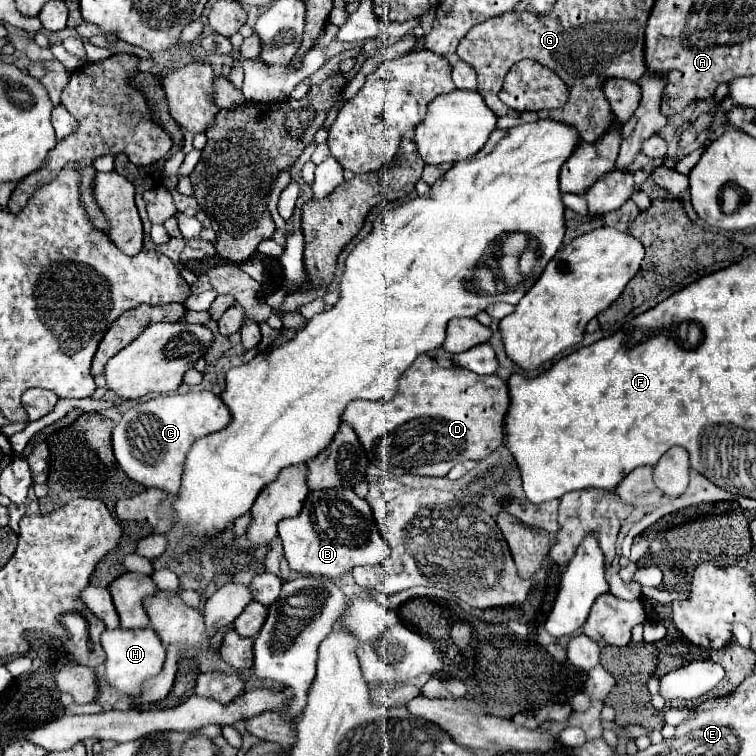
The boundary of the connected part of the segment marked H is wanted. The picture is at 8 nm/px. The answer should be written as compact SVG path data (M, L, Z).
M152 628L106 630L102 634L102 648L106 652L106 672L104 672L106 682L126 698L134 698L134 700L146 692L144 682L150 680L150 676L158 676L162 672L164 658L166 658L166 648L162 646L162 642L158 642L158 636L154 634Z

